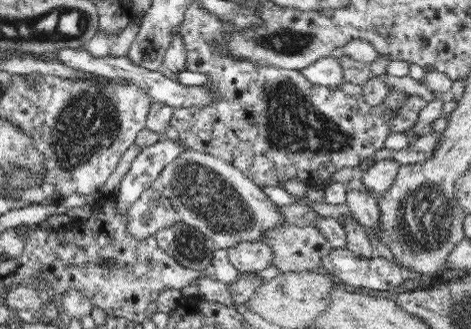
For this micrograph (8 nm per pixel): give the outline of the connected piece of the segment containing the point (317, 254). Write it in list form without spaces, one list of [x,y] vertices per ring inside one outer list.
[[[281,225],[270,228],[262,236],[273,251],[273,266],[280,273],[320,271],[321,259],[332,248],[328,238],[316,226]]]

